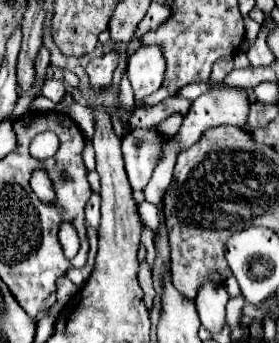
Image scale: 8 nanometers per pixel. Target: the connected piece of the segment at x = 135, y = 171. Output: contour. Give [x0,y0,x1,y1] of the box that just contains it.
[122,128,166,190]

